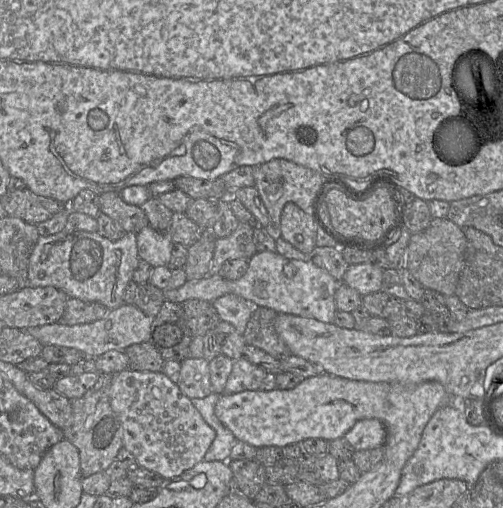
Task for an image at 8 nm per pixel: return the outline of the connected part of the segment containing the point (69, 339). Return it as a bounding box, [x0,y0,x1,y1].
[27,303,152,358]

